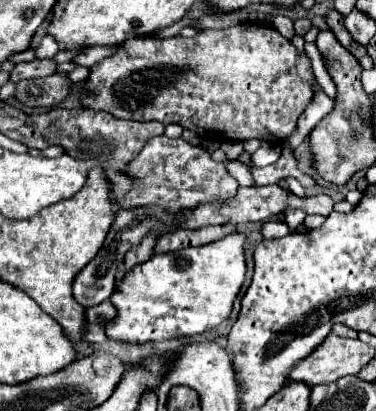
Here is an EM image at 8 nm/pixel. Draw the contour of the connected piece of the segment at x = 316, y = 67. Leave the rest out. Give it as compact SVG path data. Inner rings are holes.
M305 43L305 52L309 55L311 59L311 65L313 72L316 76L318 84L324 90L324 92L331 98L336 96L336 86L327 73L324 64L322 62L322 57L315 45L315 43Z

